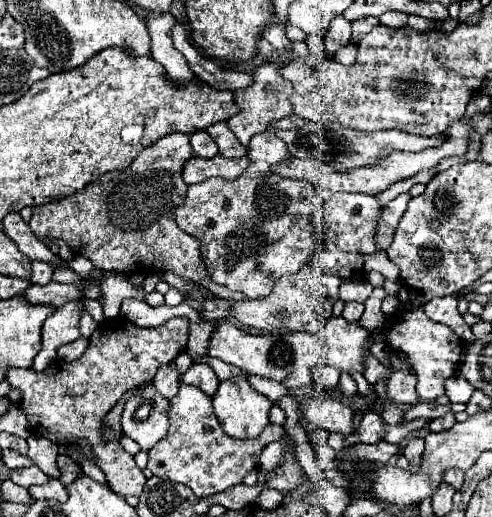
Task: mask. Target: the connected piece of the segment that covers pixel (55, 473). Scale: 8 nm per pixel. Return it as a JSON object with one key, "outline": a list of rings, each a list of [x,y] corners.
{"outline":[[[35,434],[27,438],[27,444],[29,444],[27,456],[35,462],[35,466],[39,466],[41,472],[45,472],[49,478],[59,478],[59,468],[55,466],[55,458],[59,454],[57,444]]]}

